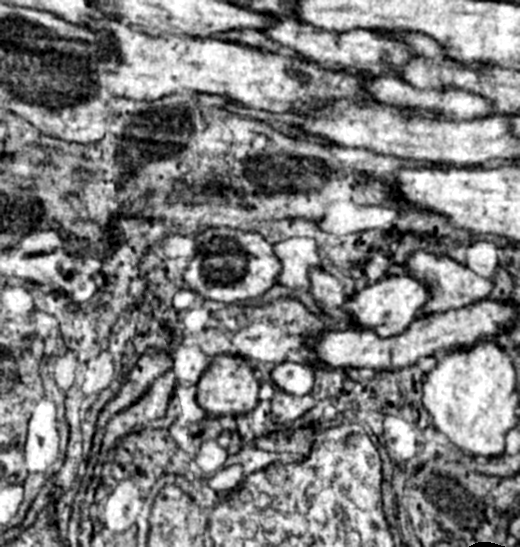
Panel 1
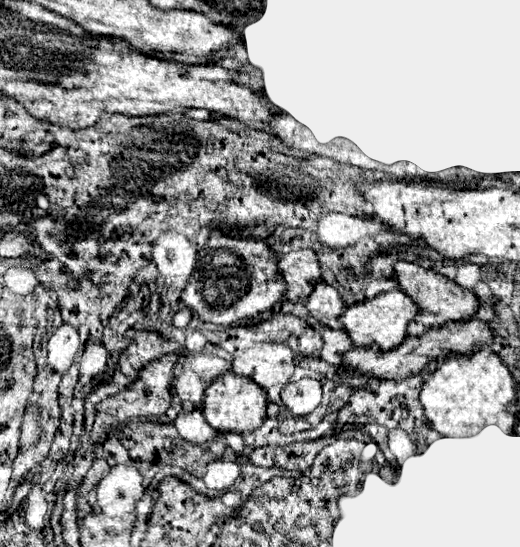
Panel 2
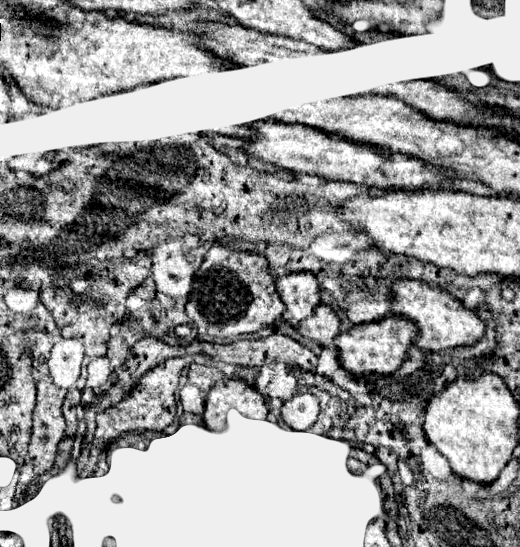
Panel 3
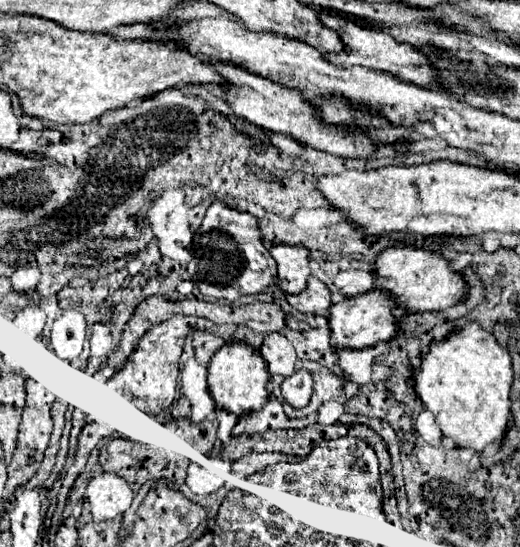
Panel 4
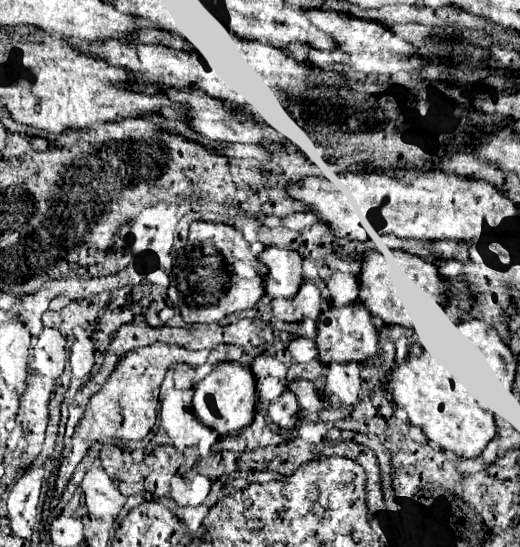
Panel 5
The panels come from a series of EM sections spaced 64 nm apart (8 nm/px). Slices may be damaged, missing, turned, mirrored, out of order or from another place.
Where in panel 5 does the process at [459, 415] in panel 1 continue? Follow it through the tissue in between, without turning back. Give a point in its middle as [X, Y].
[447, 395]

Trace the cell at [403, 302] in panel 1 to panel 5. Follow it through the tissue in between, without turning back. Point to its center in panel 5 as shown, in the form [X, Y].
[345, 336]

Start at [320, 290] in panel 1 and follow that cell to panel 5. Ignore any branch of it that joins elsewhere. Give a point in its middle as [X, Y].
[306, 305]

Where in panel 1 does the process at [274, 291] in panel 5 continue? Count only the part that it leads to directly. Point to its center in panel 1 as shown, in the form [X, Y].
[298, 255]

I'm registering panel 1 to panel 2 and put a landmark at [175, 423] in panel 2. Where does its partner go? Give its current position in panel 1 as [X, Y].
[174, 432]

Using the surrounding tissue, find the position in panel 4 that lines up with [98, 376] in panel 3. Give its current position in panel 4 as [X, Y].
[102, 348]

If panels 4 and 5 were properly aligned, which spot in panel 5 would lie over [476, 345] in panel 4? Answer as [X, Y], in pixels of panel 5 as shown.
[485, 343]

